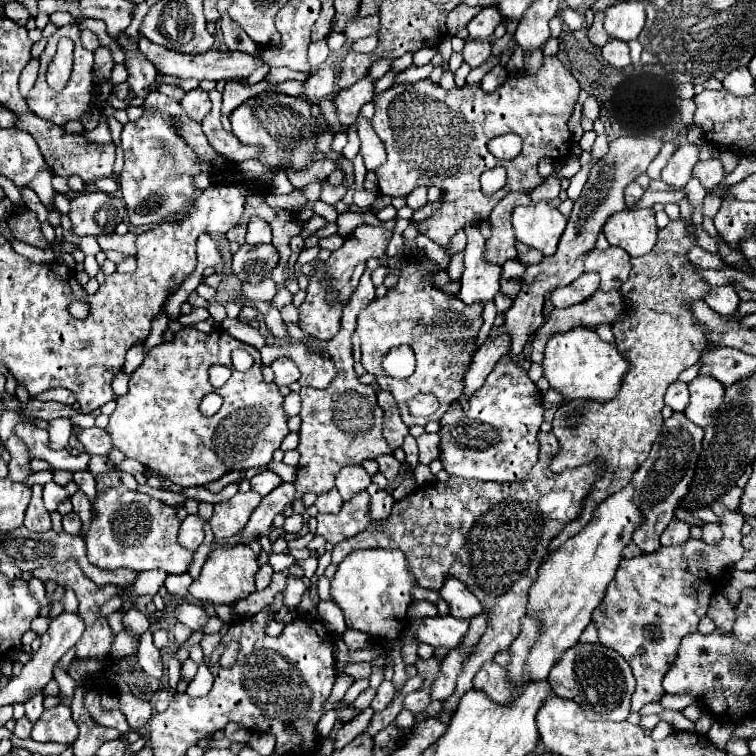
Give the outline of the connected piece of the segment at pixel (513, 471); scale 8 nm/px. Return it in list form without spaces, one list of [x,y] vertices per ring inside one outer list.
[[[505,355],[489,373],[483,387],[471,395],[467,409],[455,401],[439,421],[439,459],[443,469],[449,475],[479,481],[511,483],[523,479],[537,463],[537,433],[543,423],[543,411],[541,393],[527,371]]]

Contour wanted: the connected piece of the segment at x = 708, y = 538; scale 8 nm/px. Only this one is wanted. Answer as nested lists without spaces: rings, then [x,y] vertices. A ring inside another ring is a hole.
[[[701,523],[701,531],[703,531],[701,539],[705,543],[717,543],[717,539],[721,539],[719,523]]]

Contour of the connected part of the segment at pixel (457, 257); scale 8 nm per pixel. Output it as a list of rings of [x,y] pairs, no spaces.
[[[459,251],[459,253],[455,253],[453,255],[453,259],[451,259],[451,265],[449,265],[449,275],[451,275],[451,279],[461,279],[461,275],[463,275],[463,271],[465,271],[465,267],[463,267],[463,251]]]

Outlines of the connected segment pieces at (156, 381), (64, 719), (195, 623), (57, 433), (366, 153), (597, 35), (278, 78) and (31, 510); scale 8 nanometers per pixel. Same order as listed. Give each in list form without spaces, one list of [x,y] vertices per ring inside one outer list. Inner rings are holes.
[[[183,327],[181,331],[175,333],[173,341],[153,347],[147,353],[145,361],[131,373],[129,391],[117,399],[117,409],[109,417],[107,433],[111,435],[113,445],[125,453],[125,457],[143,463],[145,467],[157,471],[159,475],[167,477],[179,487],[207,485],[231,471],[265,467],[273,459],[273,453],[279,449],[289,429],[287,429],[287,415],[283,411],[285,397],[279,393],[279,387],[275,383],[263,381],[261,365],[263,365],[261,355],[255,347],[233,339],[221,327],[215,327],[211,333],[201,333],[197,329]],[[237,347],[249,351],[251,357],[255,359],[253,367],[245,373],[233,369],[231,365],[231,351]],[[215,363],[227,365],[233,371],[229,383],[225,383],[221,389],[215,389],[209,383],[207,371]],[[207,393],[217,393],[223,397],[223,407],[213,417],[205,417],[199,411],[199,403]]]
[[[63,703],[53,709],[45,709],[31,733],[31,737],[39,743],[73,743],[77,735],[79,727],[71,717],[71,709]]]
[[[183,601],[175,607],[175,619],[181,621],[183,625],[187,625],[191,631],[203,629],[209,621],[207,613],[199,605],[193,605],[193,603],[187,603],[187,601]]]
[[[53,419],[49,421],[49,447],[51,449],[65,449],[71,437],[71,421],[69,419]]]
[[[360,118],[357,129],[361,137],[361,155],[363,155],[365,167],[367,171],[375,171],[379,165],[385,163],[385,147],[377,137],[377,133],[373,131],[369,119]]]
[[[603,11],[595,13],[595,21],[593,21],[593,25],[591,25],[589,33],[587,33],[587,35],[589,35],[589,41],[591,41],[593,45],[597,45],[597,47],[603,47],[603,45],[609,41],[607,31],[603,29],[603,17],[605,17]]]
[[[272,67],[267,81],[275,84],[288,80],[305,81],[310,75],[310,73],[294,71],[287,67]]]
[[[33,485],[33,497],[27,507],[27,515],[23,523],[29,531],[49,531],[51,529],[51,517],[43,509],[41,493],[43,493],[43,485]]]

